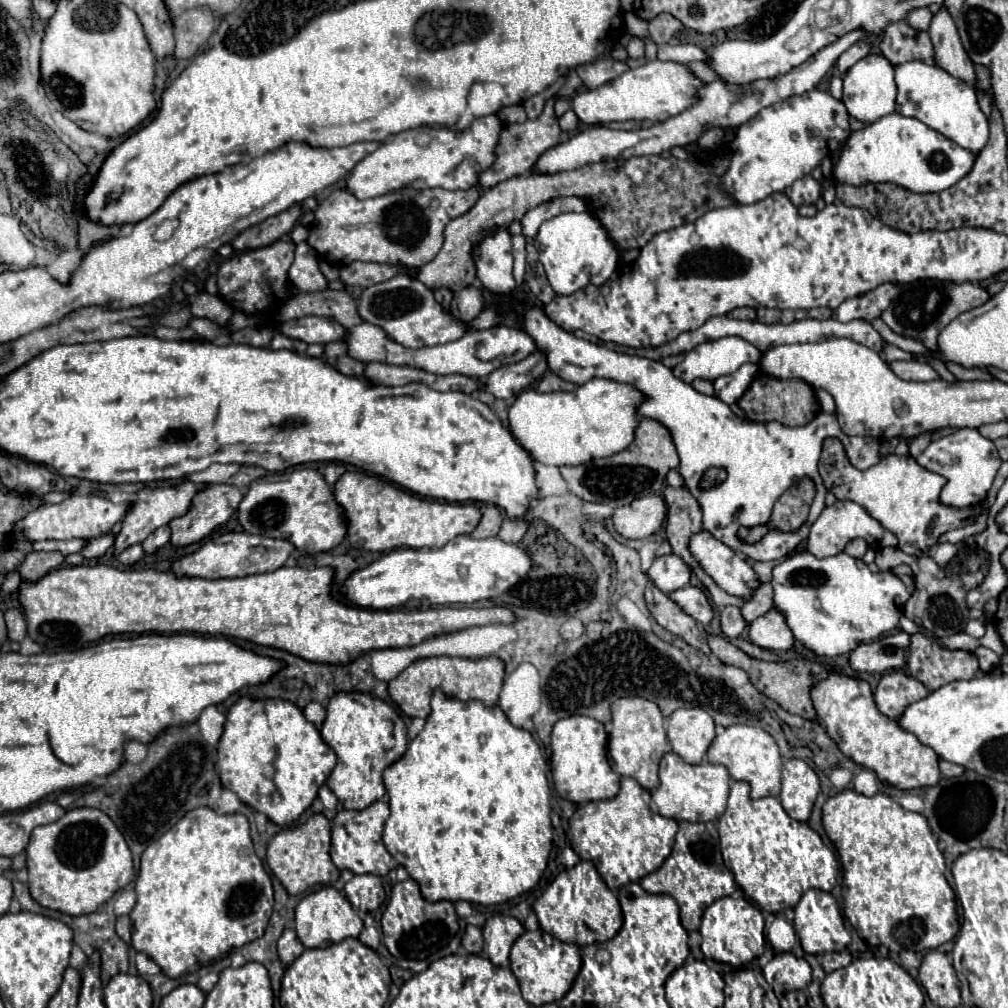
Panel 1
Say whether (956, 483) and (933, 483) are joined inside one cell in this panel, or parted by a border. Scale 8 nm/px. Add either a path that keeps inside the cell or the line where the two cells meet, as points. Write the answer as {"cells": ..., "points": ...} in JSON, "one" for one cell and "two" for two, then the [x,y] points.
{"cells":"two","points":[[916,458],[925,469],[943,475],[947,479],[947,484],[943,487],[940,496],[941,501],[945,505],[963,508],[979,504],[983,501]]}

